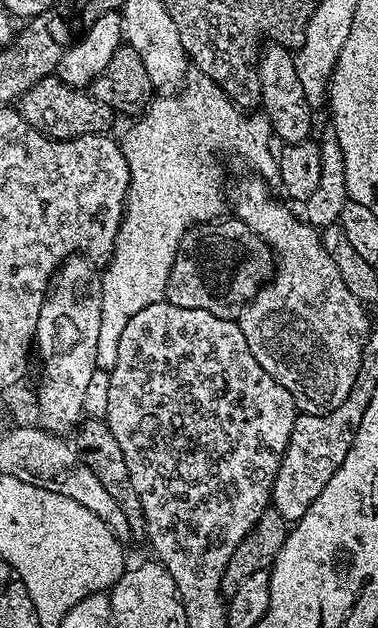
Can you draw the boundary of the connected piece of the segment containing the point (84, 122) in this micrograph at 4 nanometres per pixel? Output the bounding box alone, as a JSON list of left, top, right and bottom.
[18,76,114,141]

